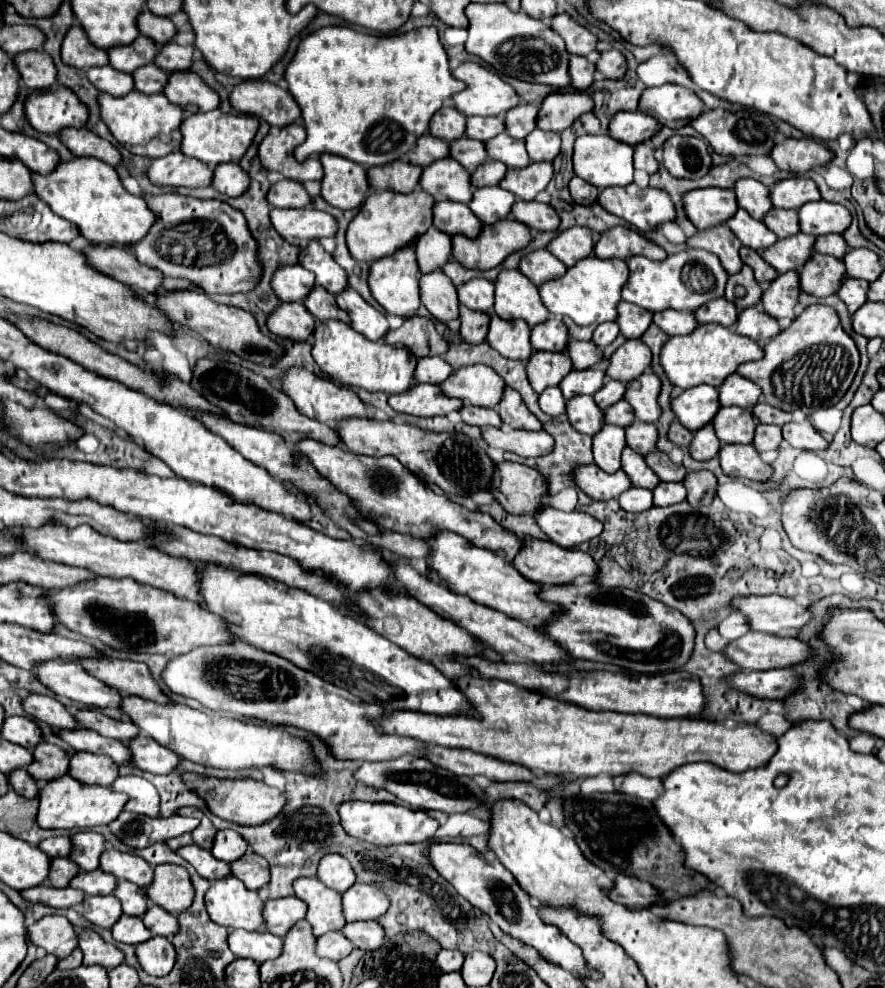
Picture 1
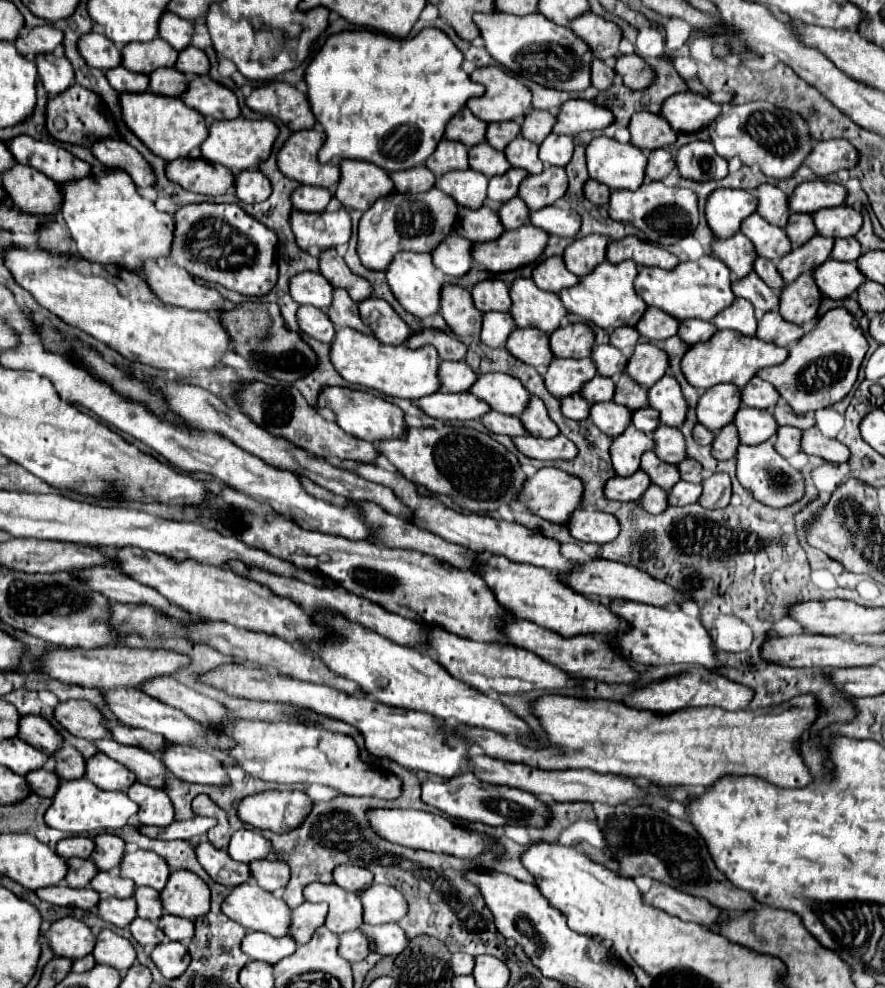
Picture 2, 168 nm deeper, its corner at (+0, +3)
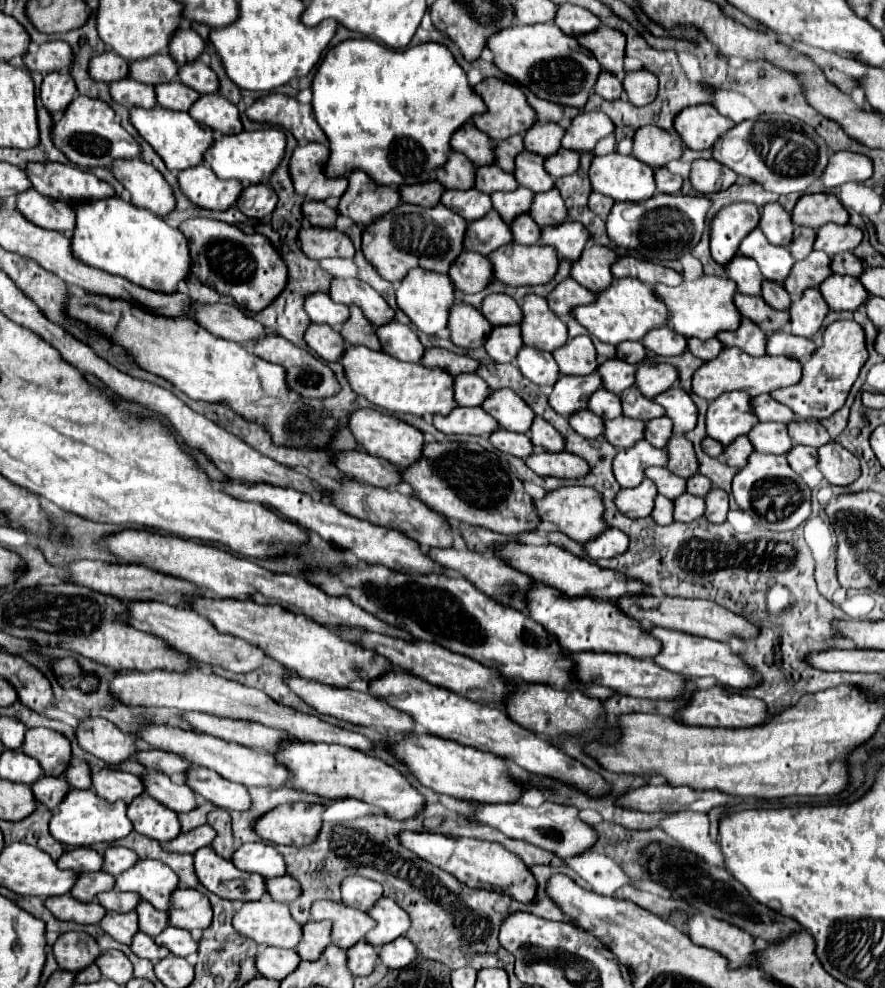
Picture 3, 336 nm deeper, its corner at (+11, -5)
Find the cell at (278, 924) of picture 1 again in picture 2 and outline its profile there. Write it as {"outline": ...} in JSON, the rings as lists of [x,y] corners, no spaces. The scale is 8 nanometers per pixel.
{"outline":[[[303,901],[301,905],[291,909],[289,935],[297,941],[297,945],[309,941],[309,937],[313,935],[313,929],[325,923],[325,913],[327,913],[327,905],[309,903],[309,901]]]}

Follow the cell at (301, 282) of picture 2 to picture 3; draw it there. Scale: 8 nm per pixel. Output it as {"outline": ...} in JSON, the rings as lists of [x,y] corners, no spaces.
{"outline":[[[314,293],[306,297],[306,313],[314,323],[330,325],[334,329],[340,329],[350,319],[350,309],[334,303],[326,293]]]}

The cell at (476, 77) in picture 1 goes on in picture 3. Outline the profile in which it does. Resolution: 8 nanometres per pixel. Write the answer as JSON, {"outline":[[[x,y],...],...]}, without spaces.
{"outline":[[[484,79],[482,83],[478,83],[476,93],[486,101],[488,105],[488,113],[484,115],[476,115],[474,123],[478,125],[478,129],[482,129],[490,139],[494,141],[504,141],[510,135],[516,133],[526,133],[530,129],[530,125],[534,125],[536,121],[536,113],[530,107],[530,103],[526,101],[526,95],[522,93],[522,89],[512,83],[512,81],[504,81],[504,79]]]}

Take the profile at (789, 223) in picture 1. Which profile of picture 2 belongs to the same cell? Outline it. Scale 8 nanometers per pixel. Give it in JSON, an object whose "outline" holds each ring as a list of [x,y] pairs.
{"outline":[[[793,213],[793,221],[787,221],[785,233],[791,239],[793,247],[797,247],[797,245],[803,245],[805,241],[809,241],[809,237],[813,237],[817,231],[813,229],[811,215],[807,215],[807,213]]]}

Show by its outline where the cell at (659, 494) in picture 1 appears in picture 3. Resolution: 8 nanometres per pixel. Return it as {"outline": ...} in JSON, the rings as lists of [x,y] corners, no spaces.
{"outline":[[[684,493],[674,501],[674,519],[682,523],[690,523],[694,519],[700,519],[706,511],[706,503],[702,497],[694,497],[690,493]]]}

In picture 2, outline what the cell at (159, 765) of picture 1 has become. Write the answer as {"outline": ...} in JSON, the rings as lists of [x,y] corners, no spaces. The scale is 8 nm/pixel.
{"outline":[[[167,741],[165,749],[161,749],[161,761],[167,771],[181,781],[207,785],[223,785],[229,781],[221,759],[215,753],[193,745],[177,745]]]}

